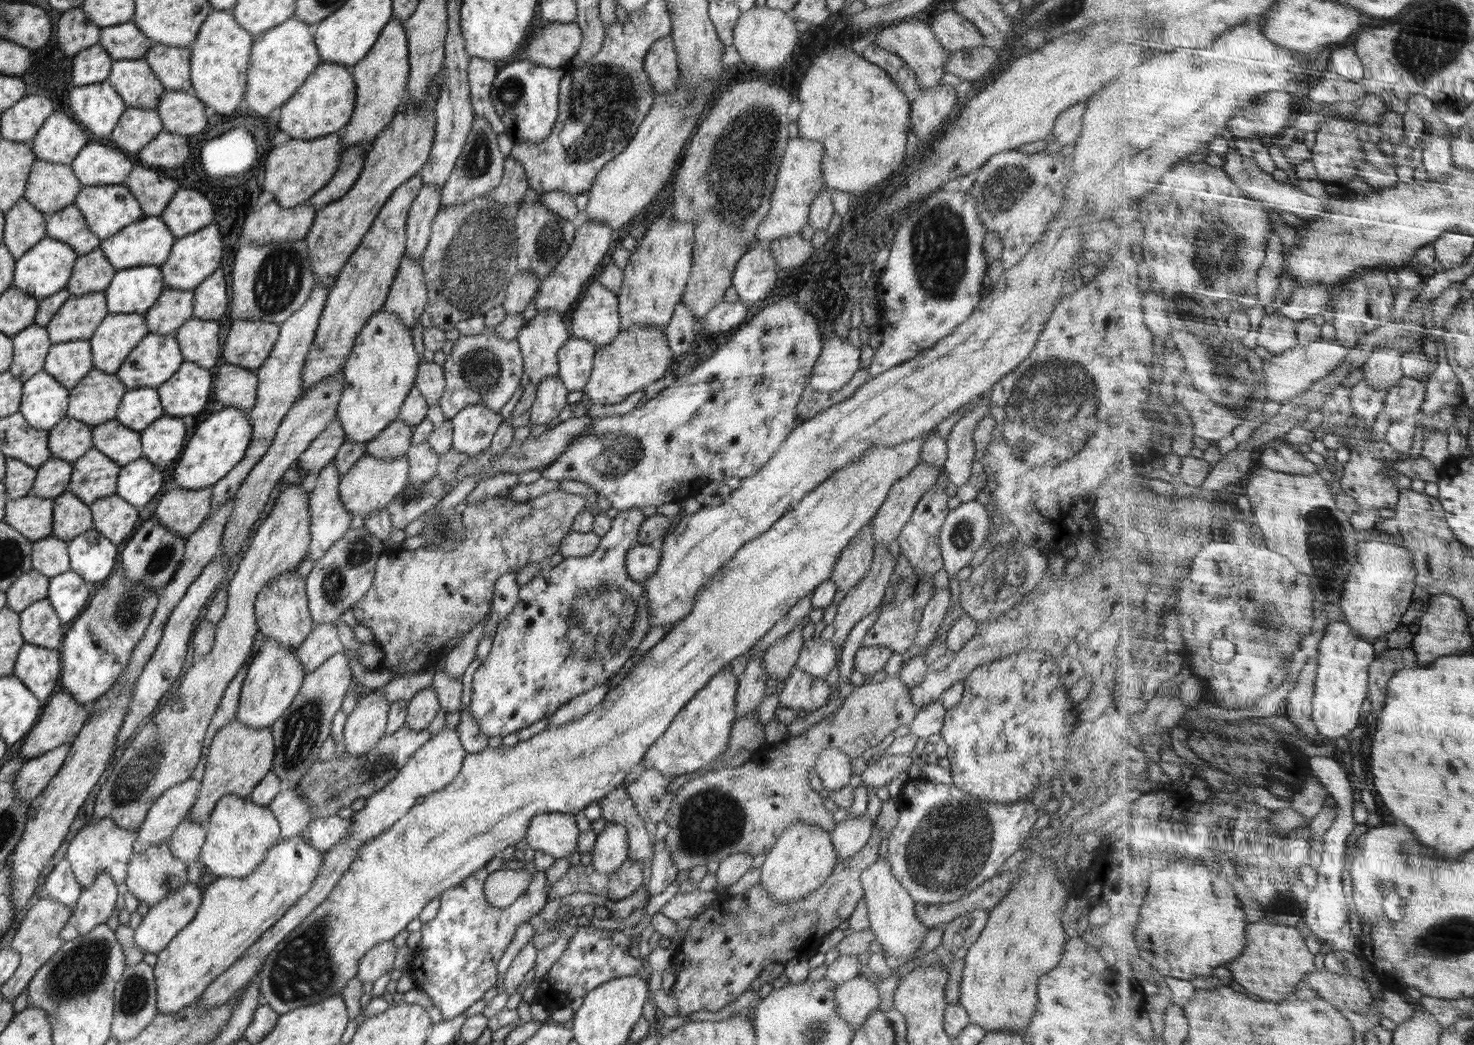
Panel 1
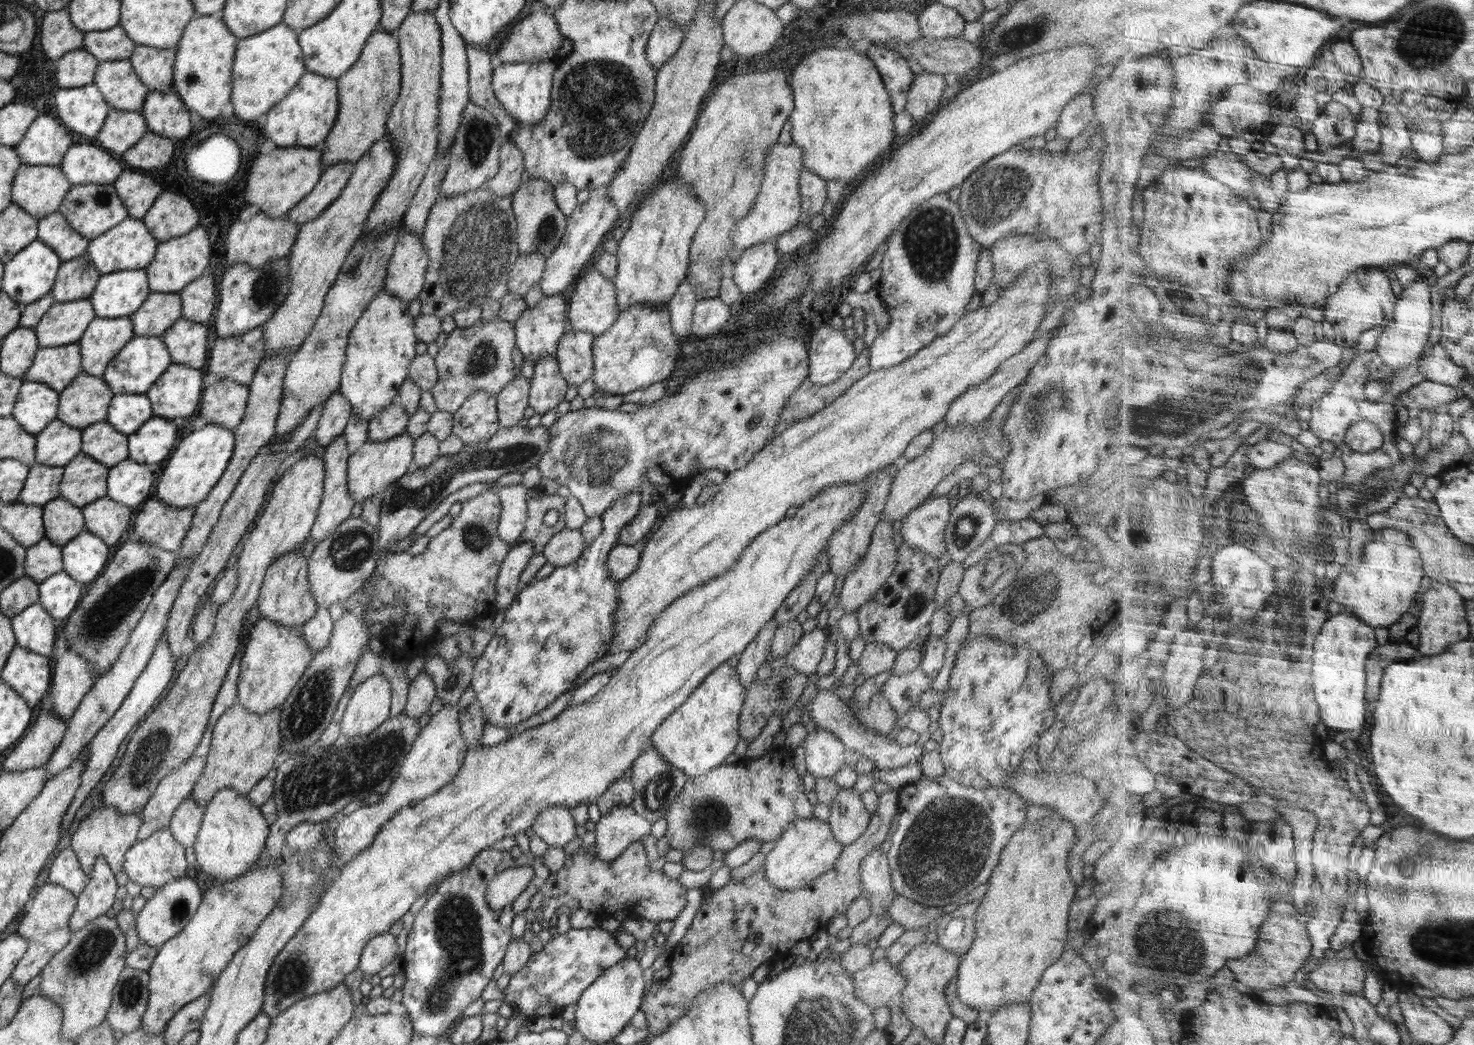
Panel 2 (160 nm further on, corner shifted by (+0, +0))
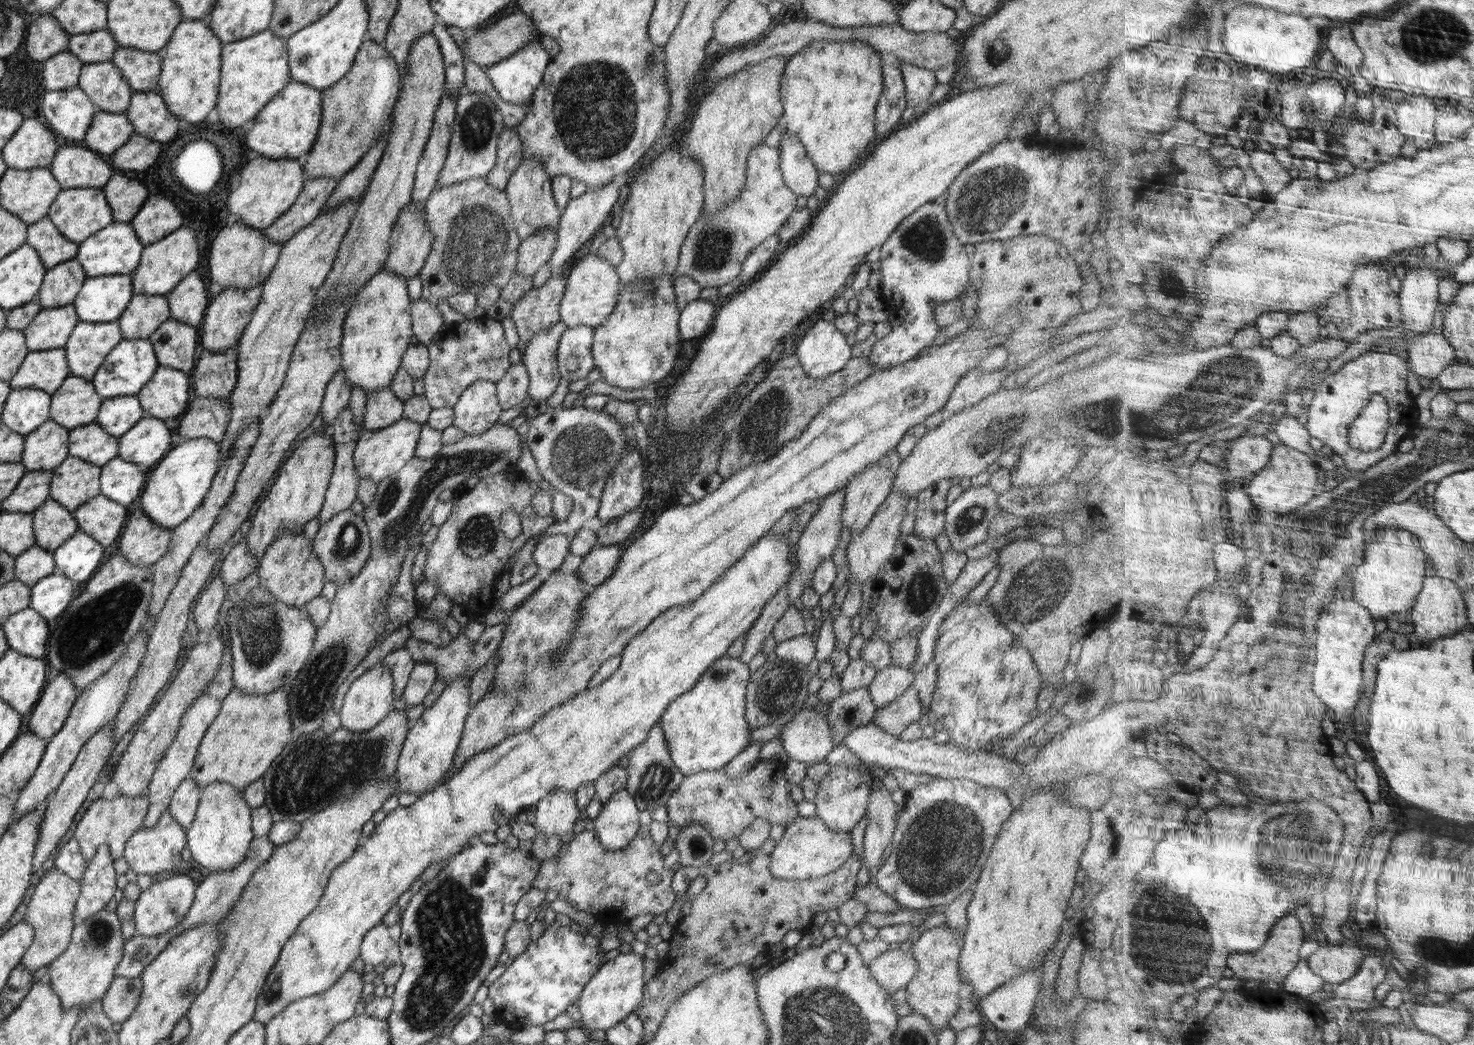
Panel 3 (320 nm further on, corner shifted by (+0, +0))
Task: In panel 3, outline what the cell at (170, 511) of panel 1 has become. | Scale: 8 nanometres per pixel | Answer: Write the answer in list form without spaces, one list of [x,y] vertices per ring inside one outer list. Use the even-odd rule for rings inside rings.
[[[141,508],[135,509],[123,526],[122,536],[118,537],[117,553],[123,554],[134,566],[151,566],[168,550],[172,531],[173,528],[163,528],[153,522]]]

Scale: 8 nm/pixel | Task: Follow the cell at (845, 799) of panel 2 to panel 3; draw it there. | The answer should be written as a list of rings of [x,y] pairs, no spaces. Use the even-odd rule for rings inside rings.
[[[836,764],[819,782],[816,798],[817,816],[833,831],[851,832],[852,828],[864,818],[869,799],[870,781],[863,770],[852,770],[848,766]]]

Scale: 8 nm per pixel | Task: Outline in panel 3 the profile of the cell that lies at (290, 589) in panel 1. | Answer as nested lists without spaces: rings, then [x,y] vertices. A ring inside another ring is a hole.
[[[291,532],[275,536],[270,546],[265,550],[264,556],[259,560],[258,575],[260,578],[260,586],[268,589],[277,601],[301,610],[305,608],[305,604],[309,600],[321,594],[326,581],[324,567],[313,551],[313,541],[305,537],[304,534]]]

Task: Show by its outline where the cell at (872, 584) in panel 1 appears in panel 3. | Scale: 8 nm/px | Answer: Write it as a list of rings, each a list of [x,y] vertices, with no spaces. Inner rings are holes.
[[[890,491],[890,494],[884,499],[884,502],[878,507],[870,522],[859,533],[854,533],[851,536],[847,548],[847,559],[849,560],[850,575],[848,582],[854,581],[860,585],[864,581],[868,581],[871,576],[874,576],[882,565],[892,556],[894,552],[900,532],[900,522],[907,514],[906,503],[908,497]]]

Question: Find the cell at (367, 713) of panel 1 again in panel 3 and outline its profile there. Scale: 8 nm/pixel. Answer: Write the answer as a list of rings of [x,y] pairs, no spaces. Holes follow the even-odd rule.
[[[376,664],[348,688],[339,712],[341,726],[352,732],[370,730],[393,710],[394,701],[390,671]]]

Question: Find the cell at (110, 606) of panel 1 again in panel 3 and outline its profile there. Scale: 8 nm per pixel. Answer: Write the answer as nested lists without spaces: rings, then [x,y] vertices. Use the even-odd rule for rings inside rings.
[[[60,674],[52,682],[44,685],[40,700],[33,708],[28,720],[29,732],[38,738],[49,740],[63,727],[66,717],[80,691],[76,690],[72,679]]]

